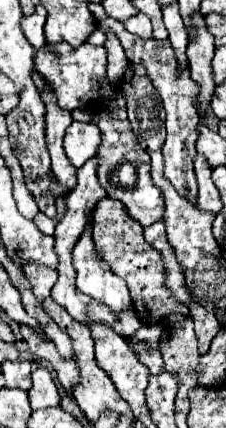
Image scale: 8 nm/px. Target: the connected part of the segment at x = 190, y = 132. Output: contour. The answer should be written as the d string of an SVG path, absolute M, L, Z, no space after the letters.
M105 18L99 22L97 26L99 30L103 32L113 32L129 62L133 64L143 64L147 68L147 74L149 74L149 80L153 82L153 86L157 88L157 92L161 94L161 100L163 100L163 106L165 106L165 112L167 112L167 118L165 118L165 126L167 126L167 140L165 140L165 146L163 146L163 158L165 158L165 176L169 178L169 182L173 184L173 188L183 196L187 198L191 204L197 204L197 180L195 180L195 172L193 172L193 158L197 154L195 150L195 140L197 140L197 124L199 124L199 114L195 110L195 94L199 90L199 86L191 80L189 72L185 70L183 74L177 74L177 66L175 66L175 54L171 50L171 44L167 40L143 40L131 32L125 30L125 26L115 20L115 18Z

